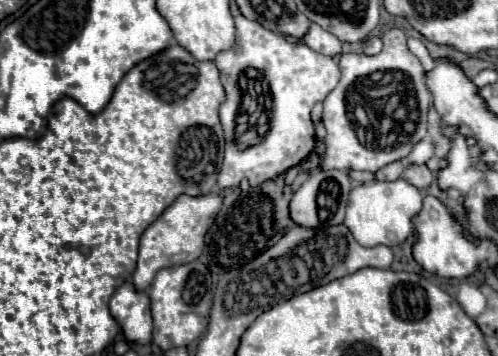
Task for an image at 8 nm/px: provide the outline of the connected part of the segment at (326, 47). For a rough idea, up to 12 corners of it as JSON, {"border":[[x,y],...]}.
{"border":[[310,24],[302,42],[326,56],[340,54],[334,34]]}

